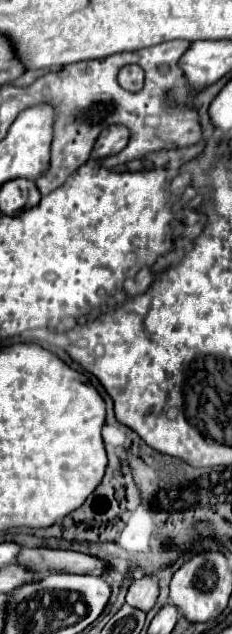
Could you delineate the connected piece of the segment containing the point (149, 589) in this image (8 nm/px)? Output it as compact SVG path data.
M150 576L134 580L126 594L126 602L134 608L140 608L142 612L152 610L156 600L158 600L158 582L156 578L150 578Z

